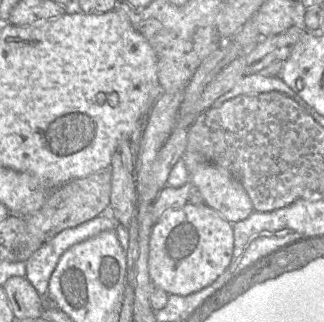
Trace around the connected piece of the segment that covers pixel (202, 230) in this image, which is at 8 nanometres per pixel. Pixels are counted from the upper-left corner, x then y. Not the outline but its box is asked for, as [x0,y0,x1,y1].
[148,203,233,295]

